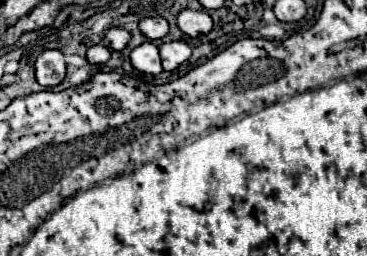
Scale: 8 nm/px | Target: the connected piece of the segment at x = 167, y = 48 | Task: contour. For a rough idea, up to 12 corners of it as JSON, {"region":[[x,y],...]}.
{"region":[[181,40],[161,46],[165,70],[189,60],[191,48]]}

